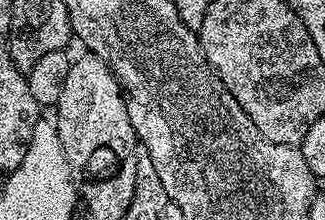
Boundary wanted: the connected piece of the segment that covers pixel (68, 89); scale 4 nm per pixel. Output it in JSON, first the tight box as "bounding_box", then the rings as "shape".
{"bounding_box":[56,54,136,170],"shape":[[[83,54],[71,63],[56,111],[60,146],[64,146],[64,158],[68,158],[71,170],[88,167],[90,159],[105,148],[110,152],[130,152],[136,146],[130,106],[122,85],[99,56]]]}

